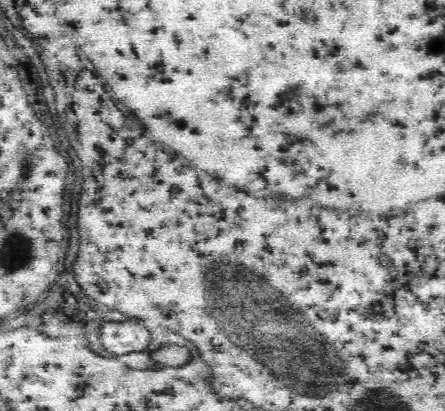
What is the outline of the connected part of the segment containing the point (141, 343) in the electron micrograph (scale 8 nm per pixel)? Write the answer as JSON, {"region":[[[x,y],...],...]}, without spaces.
{"region":[[[139,322],[103,323],[101,325],[103,347],[115,355],[143,351],[150,344],[151,333]]]}

